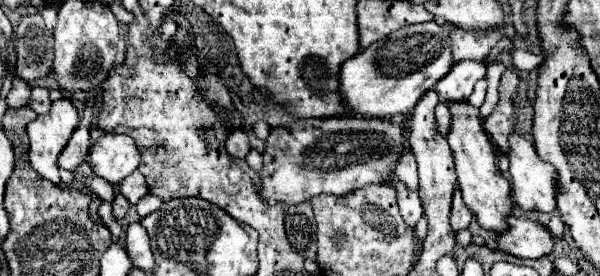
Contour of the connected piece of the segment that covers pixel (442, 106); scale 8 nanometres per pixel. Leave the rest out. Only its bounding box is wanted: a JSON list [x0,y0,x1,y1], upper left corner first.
[436,102,452,136]

